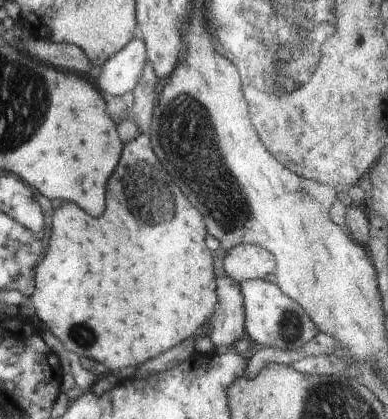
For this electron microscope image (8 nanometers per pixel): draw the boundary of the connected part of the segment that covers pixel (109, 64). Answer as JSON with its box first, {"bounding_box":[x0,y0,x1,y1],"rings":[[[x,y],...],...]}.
{"bounding_box":[97,35,147,96],"rings":[[[137,35],[101,66],[97,77],[99,88],[105,95],[111,96],[133,92],[145,72],[147,61],[147,46],[143,38]]]}

